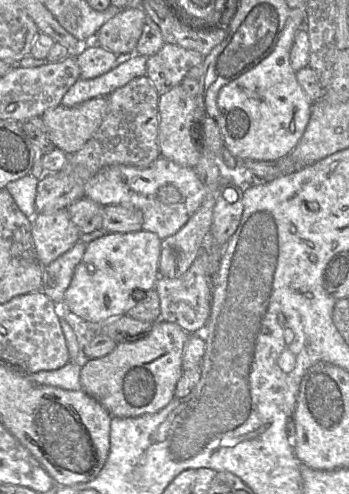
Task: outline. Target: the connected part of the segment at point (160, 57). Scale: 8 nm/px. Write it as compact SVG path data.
M165 43L162 48L147 59L146 76L159 95L163 95L186 77L188 70L202 64L203 56L195 50Z

